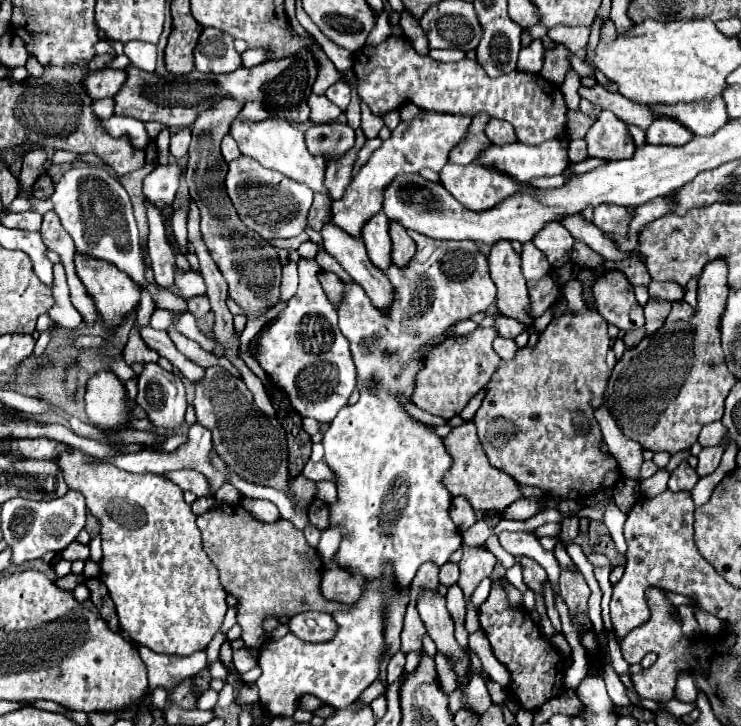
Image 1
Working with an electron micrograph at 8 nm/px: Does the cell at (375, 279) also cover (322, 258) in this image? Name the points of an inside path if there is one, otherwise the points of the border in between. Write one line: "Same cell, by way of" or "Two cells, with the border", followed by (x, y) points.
Two cells, with the border (322, 247), (342, 265), (346, 273), (349, 273), (355, 282)

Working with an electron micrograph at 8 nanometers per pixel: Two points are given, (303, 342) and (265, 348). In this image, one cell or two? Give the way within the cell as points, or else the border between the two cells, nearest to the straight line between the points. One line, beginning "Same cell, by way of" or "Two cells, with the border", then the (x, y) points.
Same cell, by way of (284, 347)

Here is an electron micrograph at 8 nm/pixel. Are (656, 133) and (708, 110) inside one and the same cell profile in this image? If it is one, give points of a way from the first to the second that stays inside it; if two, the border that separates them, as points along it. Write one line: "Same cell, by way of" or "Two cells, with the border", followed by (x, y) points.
Two cells, with the border (653, 120), (669, 119), (677, 121), (677, 124), (680, 124), (681, 128), (688, 129), (688, 131), (692, 133), (693, 136)

